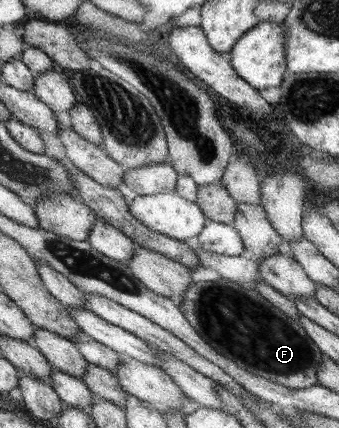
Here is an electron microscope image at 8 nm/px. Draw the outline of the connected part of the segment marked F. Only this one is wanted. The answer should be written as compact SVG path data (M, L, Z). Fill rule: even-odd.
M224 279L193 283L186 289L186 294L178 299L178 307L202 339L236 363L236 366L288 389L306 389L308 386L319 385L318 363L323 360L319 347L297 320L274 308L254 288L248 289Z

